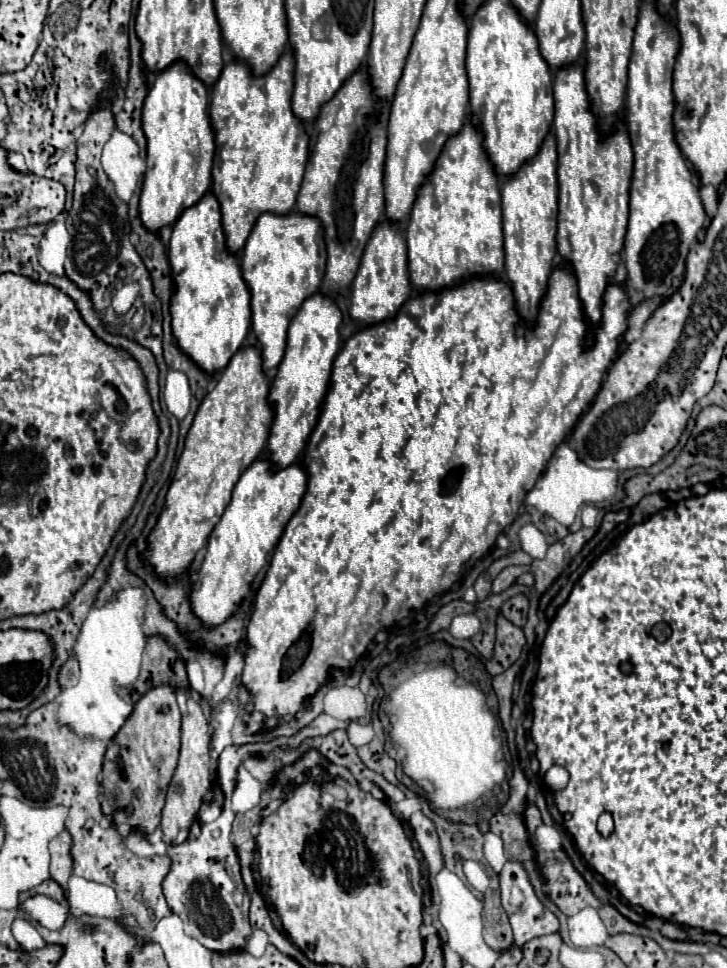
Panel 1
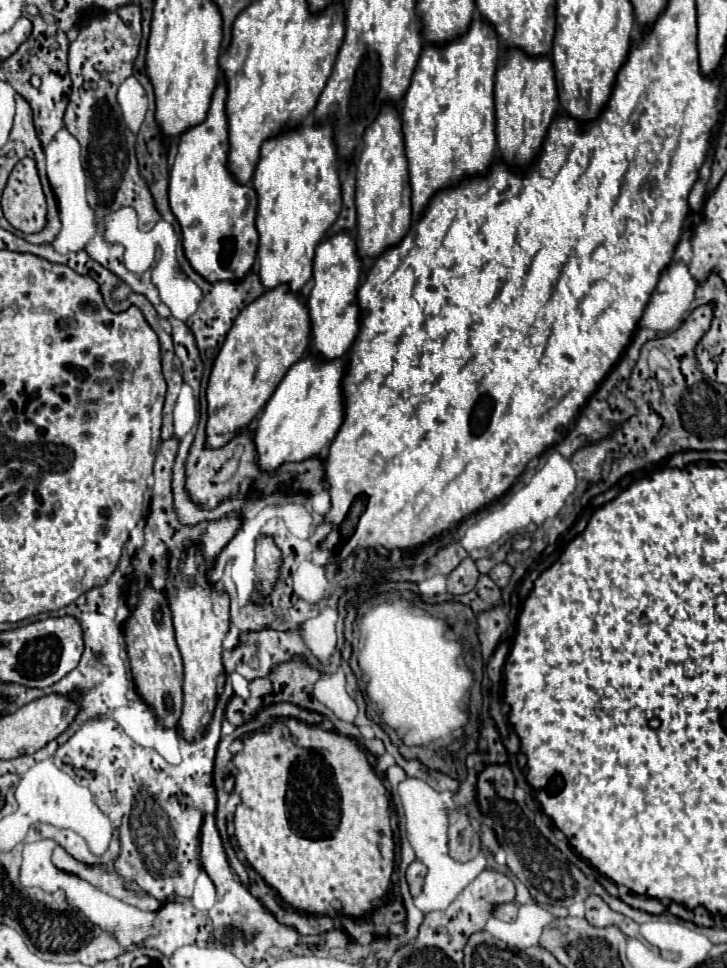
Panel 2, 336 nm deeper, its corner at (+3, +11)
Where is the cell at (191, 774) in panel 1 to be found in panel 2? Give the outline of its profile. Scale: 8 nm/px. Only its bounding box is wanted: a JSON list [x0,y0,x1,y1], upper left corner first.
[172,573,230,741]

